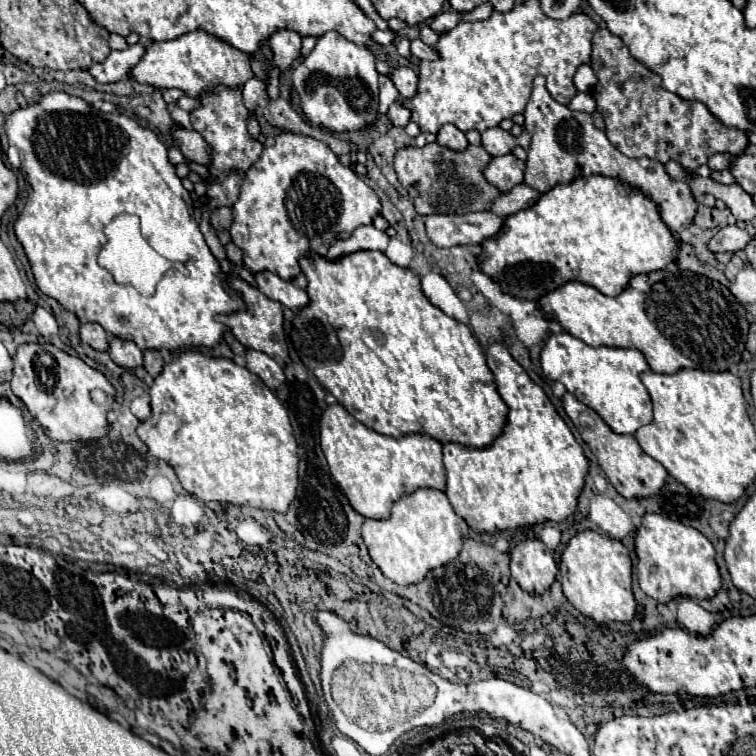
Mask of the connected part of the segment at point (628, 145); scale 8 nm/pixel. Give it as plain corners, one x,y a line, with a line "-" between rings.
606,28
596,30
592,38
592,60
598,82
592,88
596,108
604,118
608,140
630,158
652,158
662,164
674,160
684,168
696,170
706,164
712,154
740,156
746,152
748,134
744,130
722,124
702,102
684,100
662,88
658,74
646,70

